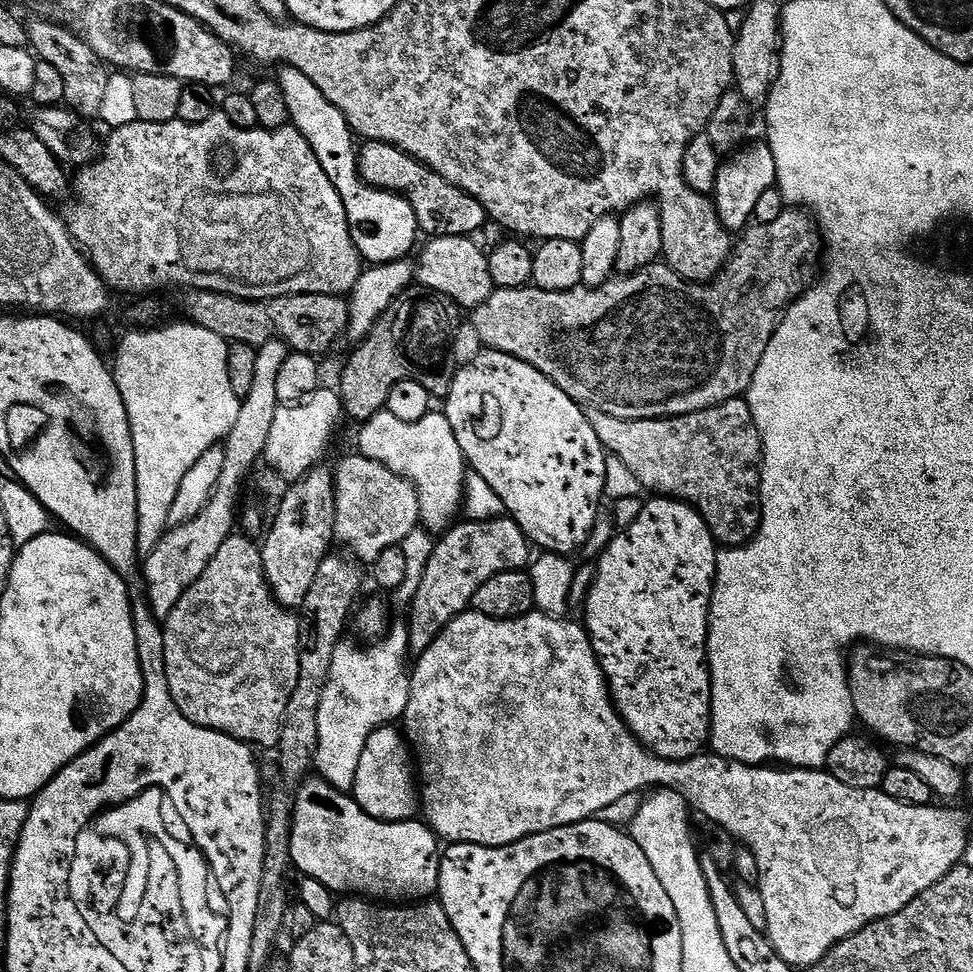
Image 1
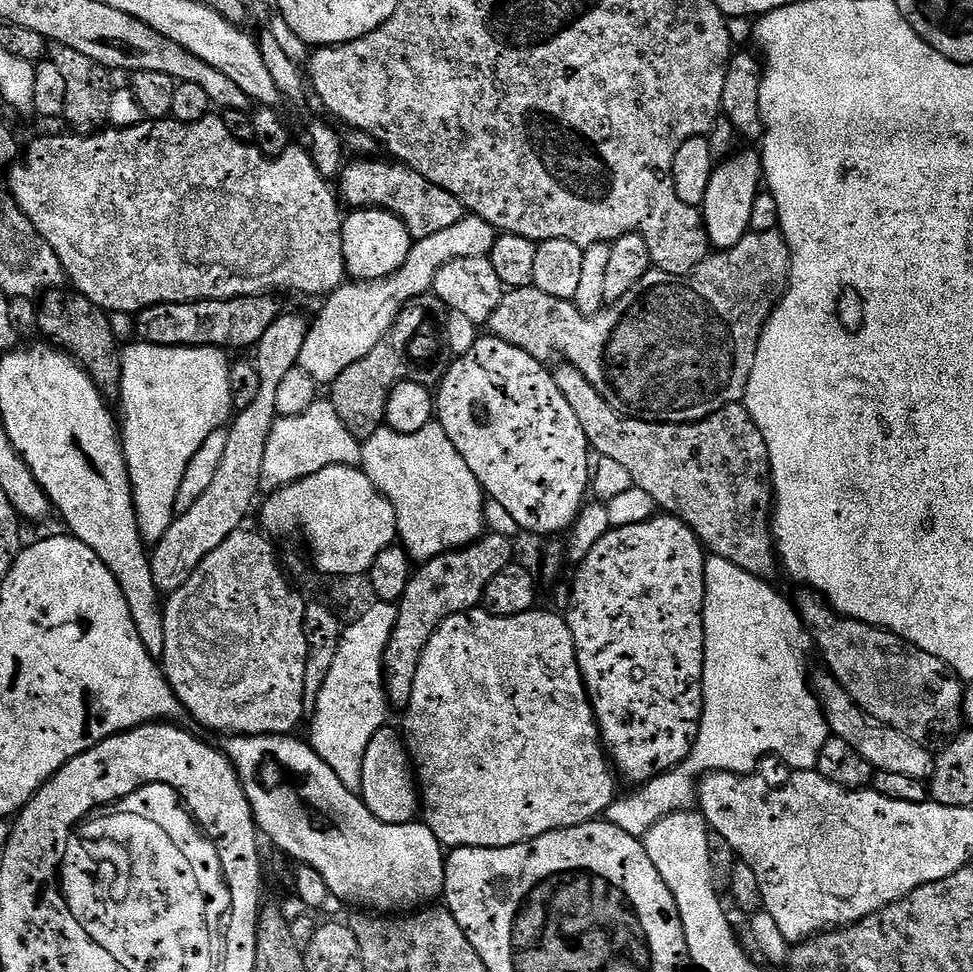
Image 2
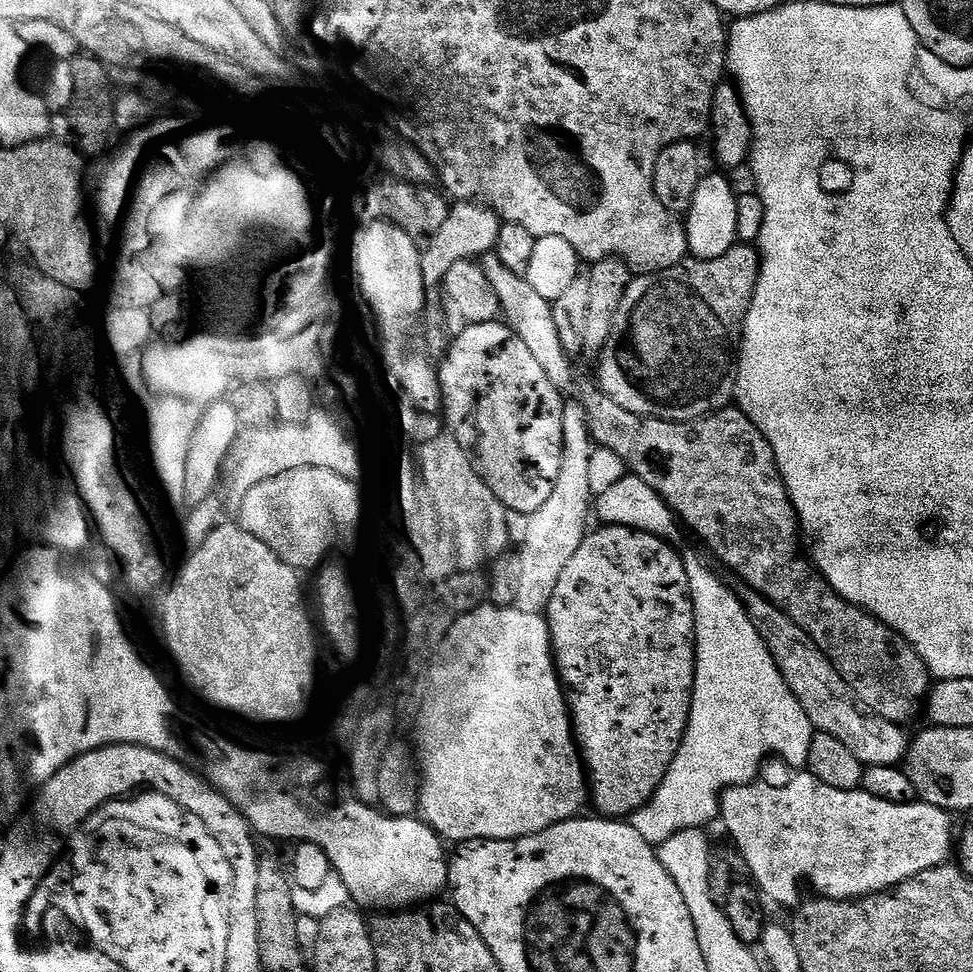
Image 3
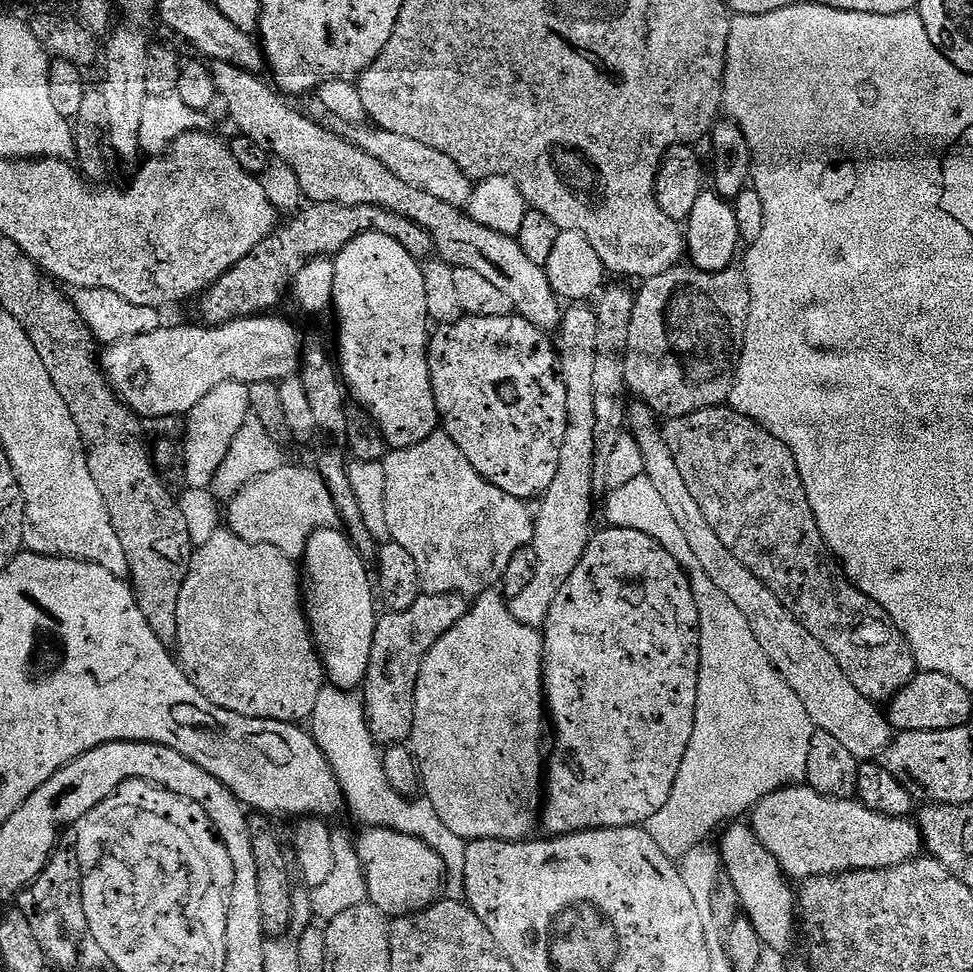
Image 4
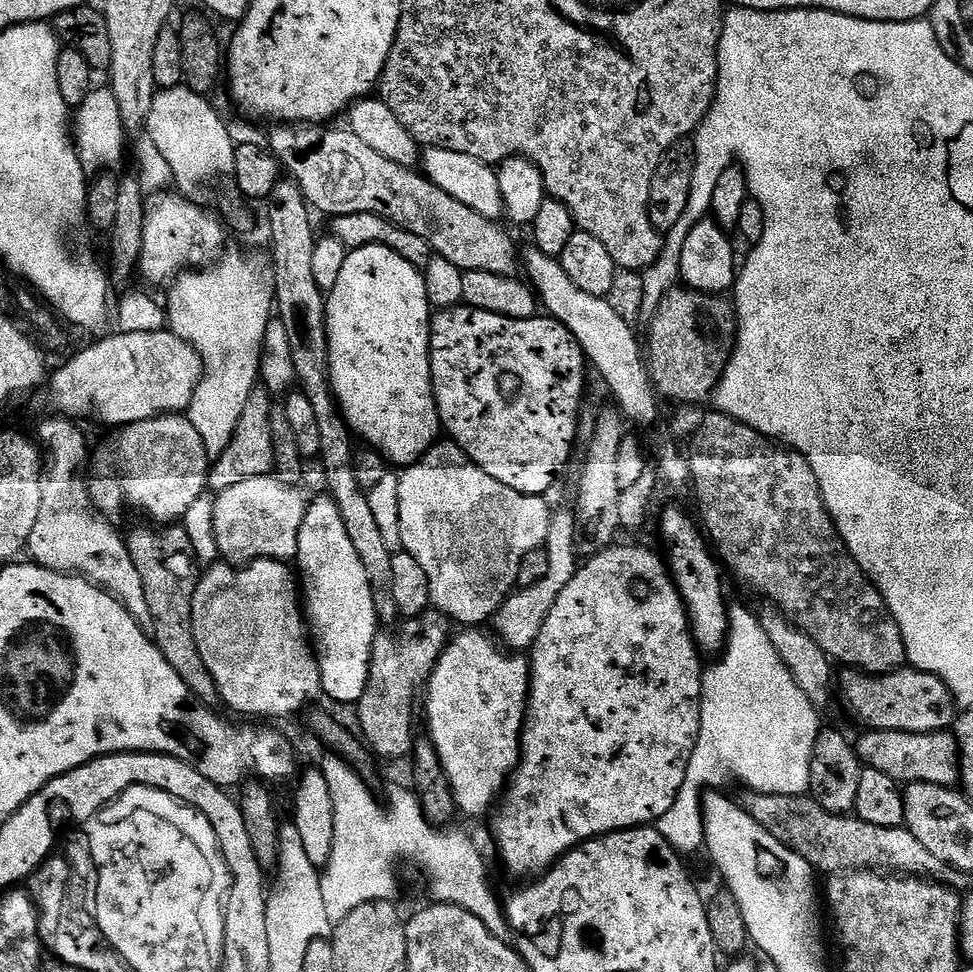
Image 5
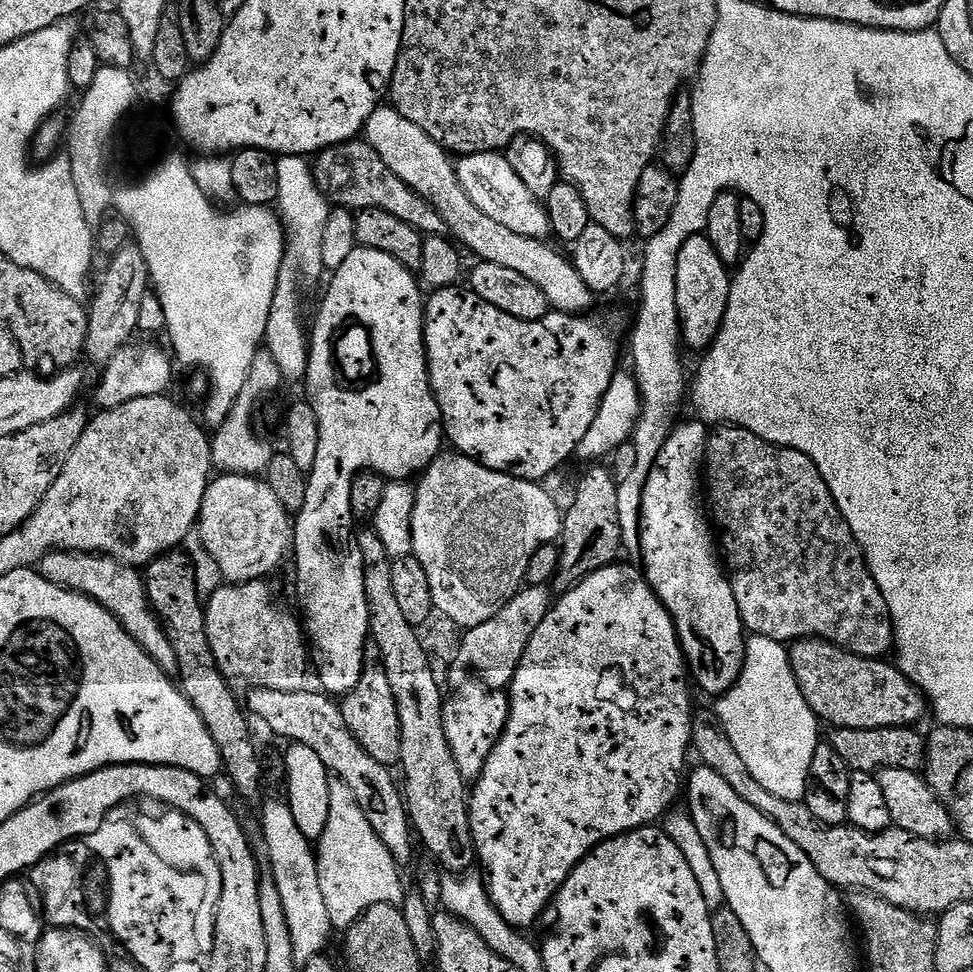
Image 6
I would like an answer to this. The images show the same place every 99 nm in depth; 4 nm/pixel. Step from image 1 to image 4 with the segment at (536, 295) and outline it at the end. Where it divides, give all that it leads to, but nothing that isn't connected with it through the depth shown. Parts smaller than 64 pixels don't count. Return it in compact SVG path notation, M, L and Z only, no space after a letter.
M677 266L666 270L666 274L658 274L646 281L648 288L668 288L668 296L643 296L636 301L636 315L634 317L634 352L640 359L640 381L635 381L634 392L641 401L651 406L652 411L660 418L675 418L694 414L698 410L707 408L719 408L729 403L732 395L732 387L736 385L736 368L740 364L740 356L744 353L744 335L746 334L746 322L750 314L750 286L748 277L739 267L731 266L721 272L704 272L693 266Z

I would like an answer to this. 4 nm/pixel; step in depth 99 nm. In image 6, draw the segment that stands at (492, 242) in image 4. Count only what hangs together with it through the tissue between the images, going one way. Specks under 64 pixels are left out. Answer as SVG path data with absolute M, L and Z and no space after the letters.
M357 138L348 141L347 144L335 144L332 148L326 148L315 157L314 175L317 186L327 196L333 205L349 210L363 210L373 208L374 210L386 210L386 214L394 214L394 218L402 218L410 226L414 226L424 236L438 236L445 231L444 219L382 158L363 139Z

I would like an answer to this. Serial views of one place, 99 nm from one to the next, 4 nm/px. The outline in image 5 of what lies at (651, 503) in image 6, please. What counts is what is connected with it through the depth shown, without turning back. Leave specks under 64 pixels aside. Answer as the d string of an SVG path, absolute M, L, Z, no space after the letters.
M668 508L660 516L660 536L668 540L669 546L672 547L668 556L666 555L666 564L670 569L672 583L680 591L684 606L688 609L688 623L692 629L692 638L696 641L696 646L701 653L720 654L723 653L728 639L730 608L729 605L724 605L724 588L720 585L721 565L716 563L705 537L701 535L698 528L697 532L691 518L680 508Z

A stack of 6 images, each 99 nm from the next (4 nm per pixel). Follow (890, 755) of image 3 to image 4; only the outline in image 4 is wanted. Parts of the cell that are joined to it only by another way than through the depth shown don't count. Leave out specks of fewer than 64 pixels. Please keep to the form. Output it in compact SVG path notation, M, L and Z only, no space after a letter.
M632 402L628 406L627 431L631 433L638 442L638 447L642 450L642 457L645 463L644 476L650 478L651 484L655 485L661 497L671 509L672 517L679 523L679 528L686 534L690 547L699 557L700 570L707 576L726 598L738 610L742 610L742 618L750 622L750 630L754 630L754 638L758 638L758 646L770 658L772 669L798 694L802 706L806 706L806 714L810 714L810 722L813 729L832 735L844 749L850 750L854 758L861 762L876 762L883 757L884 751L892 744L894 729L888 723L887 715L882 711L881 705L874 700L868 700L850 683L850 678L842 674L842 666L834 662L834 654L802 626L782 606L782 602L714 534L714 526L706 522L706 514L702 514L698 502L694 502L694 494L686 487L686 478L682 478L682 470L678 470L678 462L668 445L668 439L664 437L664 430L661 421L650 405L643 402Z

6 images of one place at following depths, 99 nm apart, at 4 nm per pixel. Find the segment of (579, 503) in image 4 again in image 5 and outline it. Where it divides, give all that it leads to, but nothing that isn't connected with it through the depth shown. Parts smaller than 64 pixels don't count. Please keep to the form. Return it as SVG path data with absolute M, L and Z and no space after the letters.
M571 507L556 508L550 518L550 534L543 547L548 554L548 565L542 582L534 582L534 586L513 591L504 601L504 605L496 611L494 625L495 635L499 643L508 650L528 650L535 644L542 630L542 622L546 622L546 614L554 610L554 602L558 602L558 594L574 578L578 567L578 545L576 543L576 513Z

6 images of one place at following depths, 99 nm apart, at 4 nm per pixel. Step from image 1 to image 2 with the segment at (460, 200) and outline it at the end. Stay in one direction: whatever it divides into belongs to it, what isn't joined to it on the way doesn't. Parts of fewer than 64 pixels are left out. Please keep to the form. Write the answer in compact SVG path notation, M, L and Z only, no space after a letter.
M356 158L356 161L345 163L338 177L338 196L349 209L377 208L383 212L394 214L406 226L413 241L430 238L430 234L438 234L454 226L466 214L466 209L450 190L442 190L442 186L434 186L418 170L407 168L405 164L393 162L391 159L372 160L376 158Z

